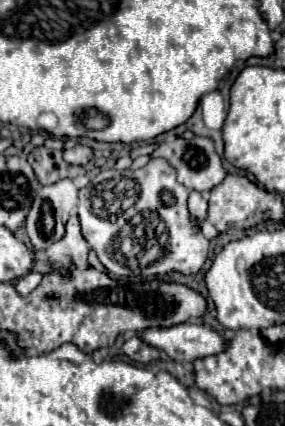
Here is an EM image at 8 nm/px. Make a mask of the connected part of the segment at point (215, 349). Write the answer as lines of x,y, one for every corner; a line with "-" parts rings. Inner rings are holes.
186,322
172,328
156,328
156,330
148,328
142,332
142,340
148,340
148,344
152,344
154,348
164,350
176,362
194,362
196,358
206,358
226,350
226,340
222,338
222,334
202,322

